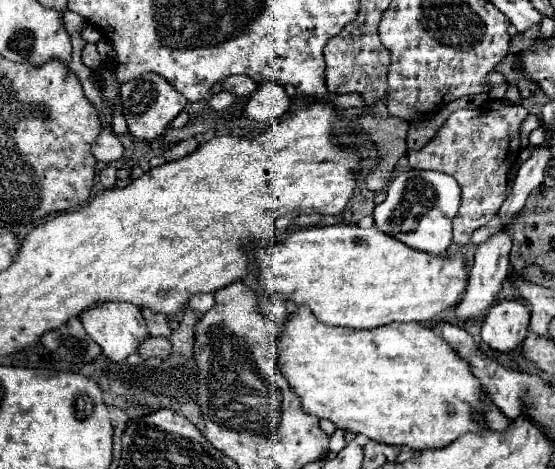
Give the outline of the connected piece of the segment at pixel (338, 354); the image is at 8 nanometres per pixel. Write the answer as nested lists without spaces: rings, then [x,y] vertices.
[[[302,304],[288,314],[276,340],[280,372],[292,392],[300,396],[306,414],[332,420],[338,428],[366,434],[370,440],[386,444],[404,444],[412,450],[440,448],[466,432],[486,430],[482,418],[482,388],[476,384],[468,362],[460,360],[434,328],[420,322],[390,322],[372,330],[352,330],[326,326],[316,320],[312,310]]]

